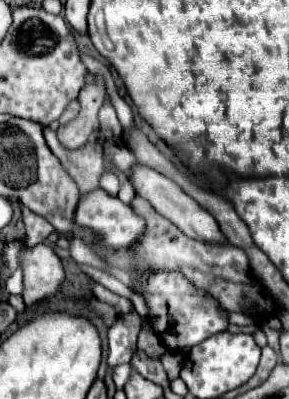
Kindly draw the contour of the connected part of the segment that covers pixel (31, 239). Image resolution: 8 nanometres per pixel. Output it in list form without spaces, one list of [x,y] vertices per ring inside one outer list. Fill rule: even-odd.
[[[16,199],[22,211],[22,217],[26,228],[26,245],[32,247],[39,243],[40,235],[56,233],[55,228],[42,216],[39,216],[26,208],[20,200]]]

